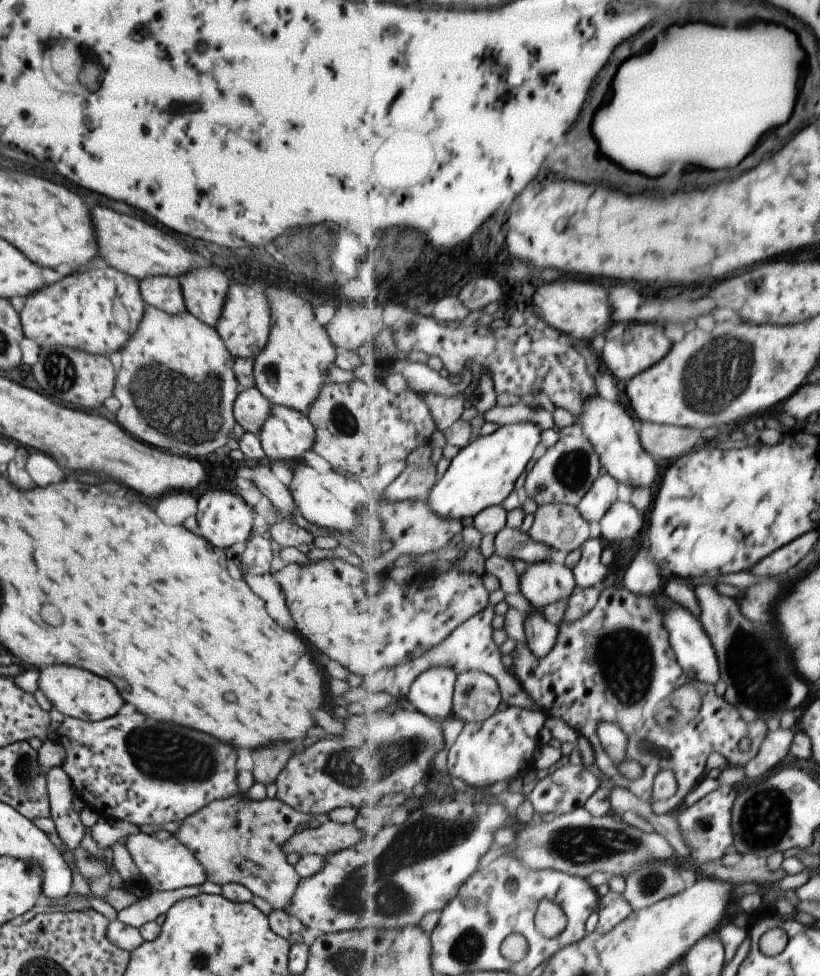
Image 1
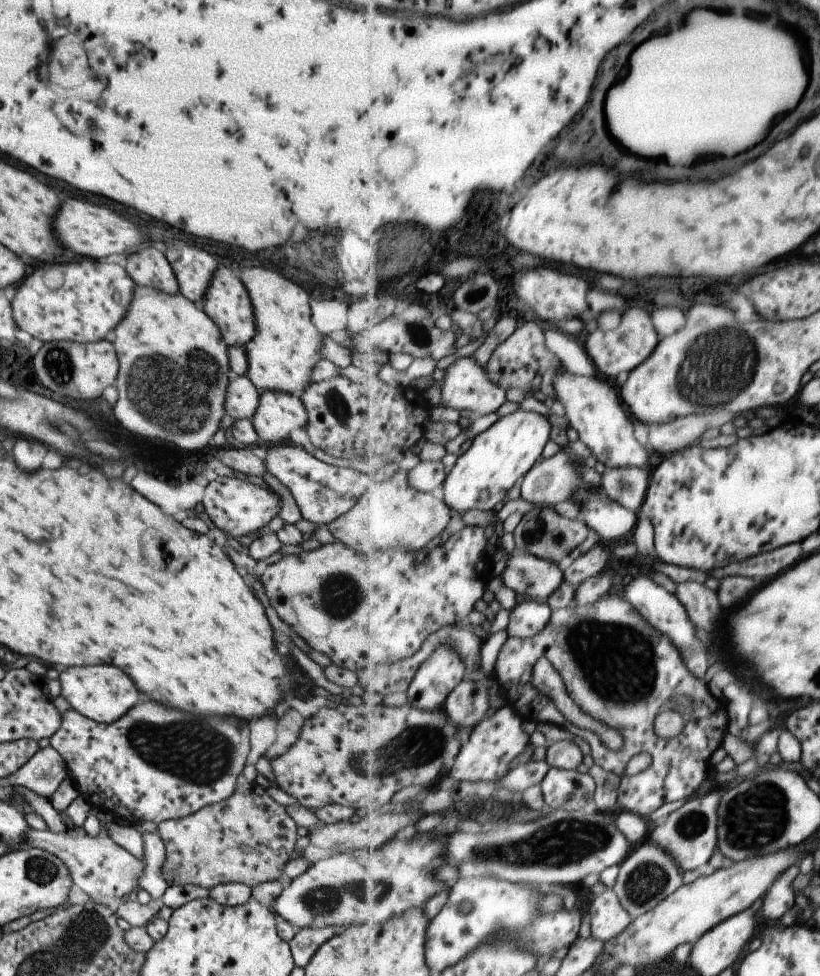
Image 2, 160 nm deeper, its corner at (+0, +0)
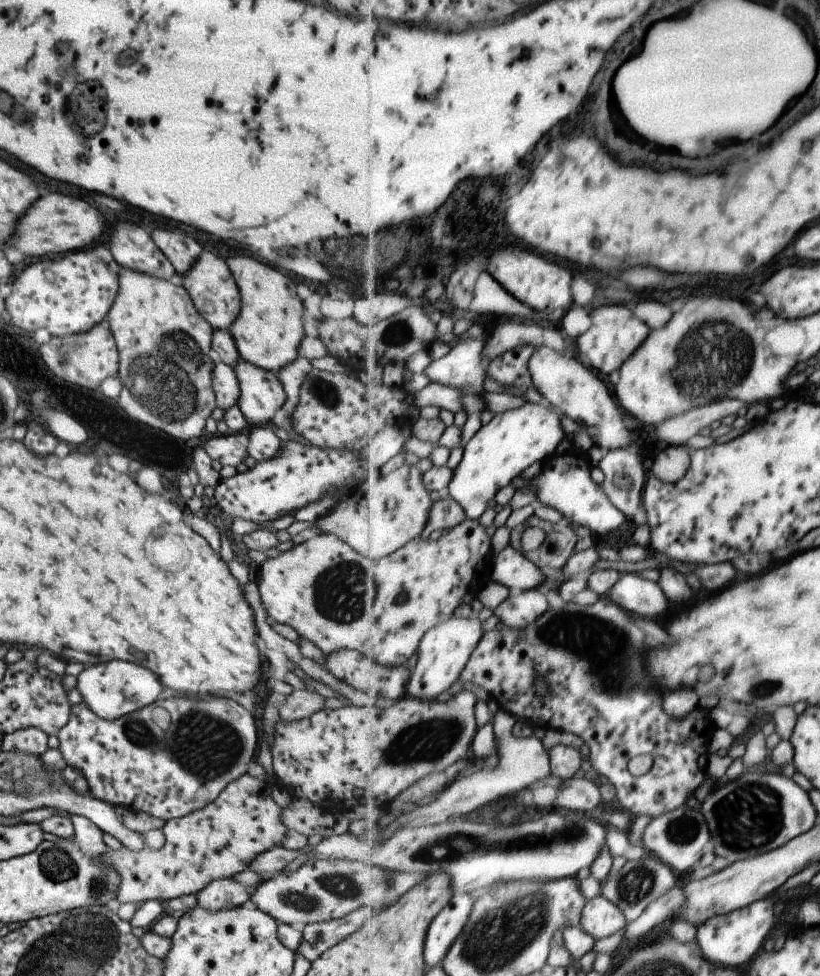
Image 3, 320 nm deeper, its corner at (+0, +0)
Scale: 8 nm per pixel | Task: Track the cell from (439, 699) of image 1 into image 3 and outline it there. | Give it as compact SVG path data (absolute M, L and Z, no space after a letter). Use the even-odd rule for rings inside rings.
M453 616L449 621L434 626L424 636L417 653L417 662L408 684L408 696L433 702L439 694L447 692L461 678L473 652L484 638L484 624L479 618Z

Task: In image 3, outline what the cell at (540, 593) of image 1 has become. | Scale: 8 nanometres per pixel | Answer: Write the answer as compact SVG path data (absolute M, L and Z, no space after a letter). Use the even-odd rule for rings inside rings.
M513 546L492 558L489 579L507 586L513 594L529 592L547 580L548 571L536 566Z

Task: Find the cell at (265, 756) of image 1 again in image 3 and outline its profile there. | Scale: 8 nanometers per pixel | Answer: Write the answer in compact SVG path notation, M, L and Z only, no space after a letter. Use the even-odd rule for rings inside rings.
M293 689L287 696L288 703L278 708L278 717L281 722L299 722L324 709L324 698L315 692L306 689Z

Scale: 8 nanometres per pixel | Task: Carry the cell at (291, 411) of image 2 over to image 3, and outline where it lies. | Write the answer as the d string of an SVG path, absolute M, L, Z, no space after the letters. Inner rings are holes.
M241 358L235 361L232 369L239 386L236 405L249 427L269 425L273 413L285 400L278 376L274 371L262 369Z

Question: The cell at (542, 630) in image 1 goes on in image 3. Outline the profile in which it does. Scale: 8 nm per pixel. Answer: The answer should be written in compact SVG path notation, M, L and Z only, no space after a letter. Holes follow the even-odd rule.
M533 589L529 592L512 594L493 612L503 625L525 630L527 626L539 620L549 610L549 602L547 602L545 594Z

